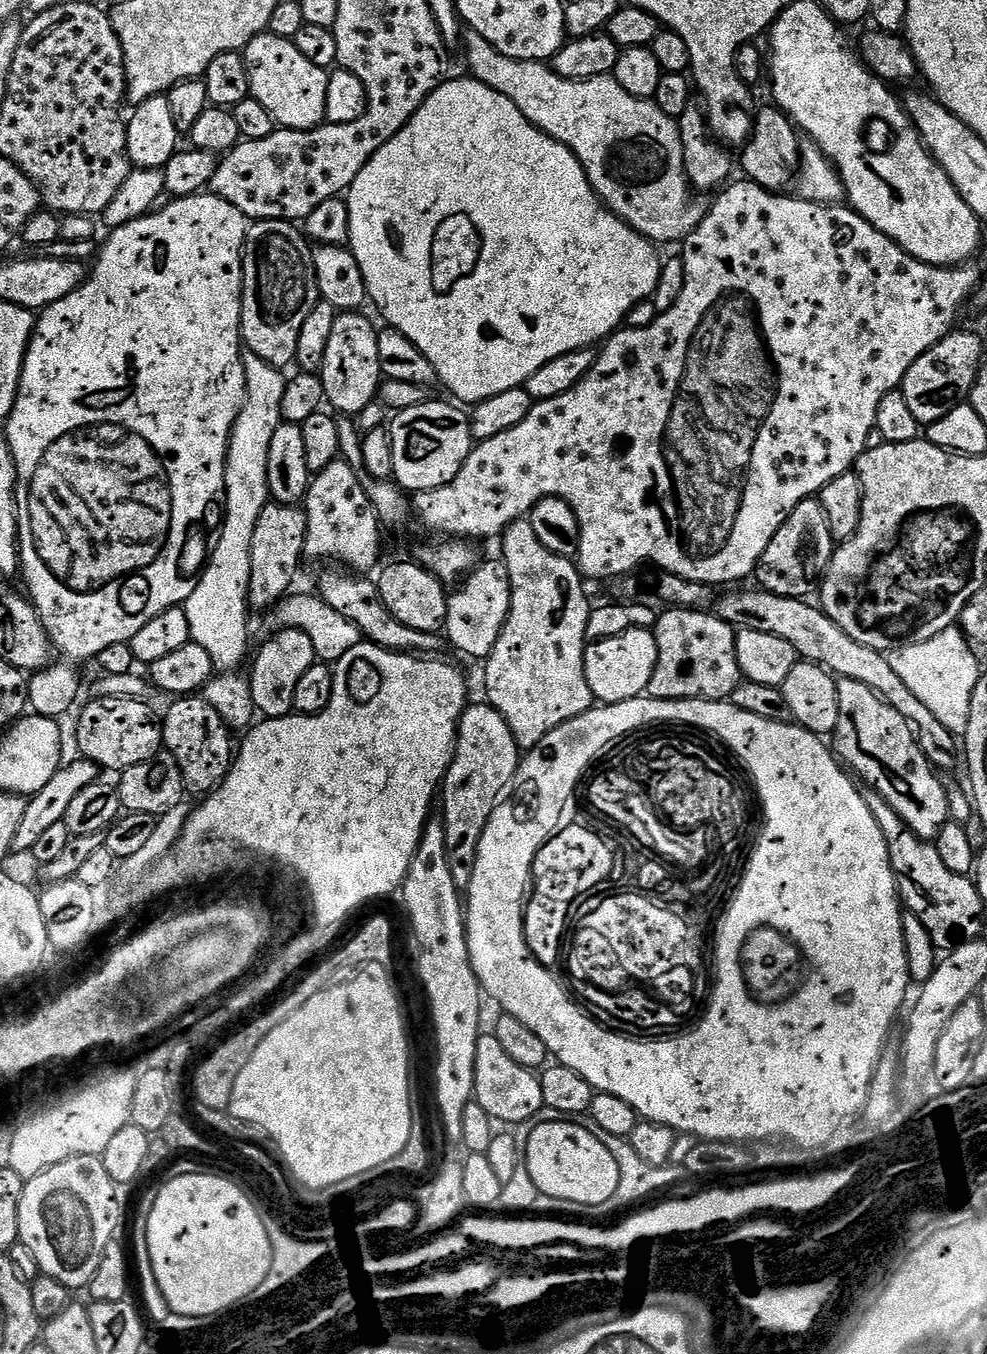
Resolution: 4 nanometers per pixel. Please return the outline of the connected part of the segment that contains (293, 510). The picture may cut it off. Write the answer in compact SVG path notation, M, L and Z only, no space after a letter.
M269 502L254 526L254 542L250 554L250 590L248 602L253 609L268 608L272 610L289 595L292 583L296 580L296 571L300 560L305 559L304 543L308 529L308 515L303 507L295 504L278 504Z

